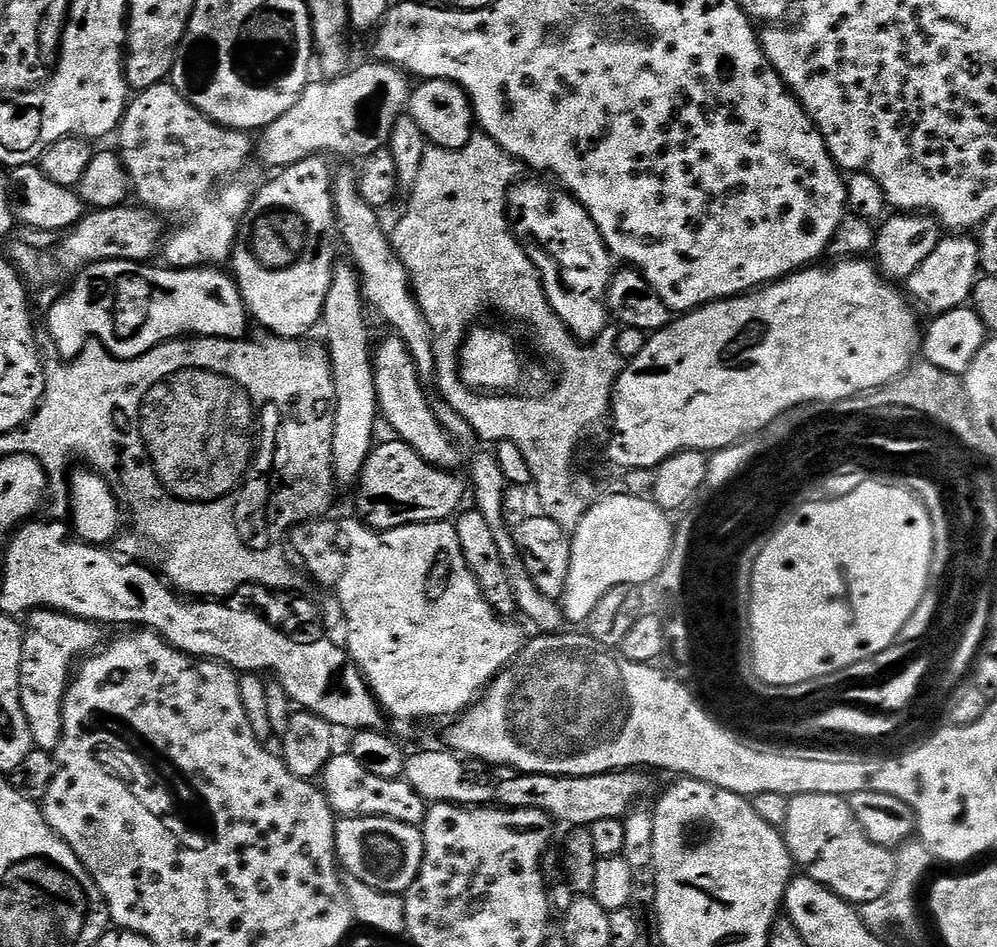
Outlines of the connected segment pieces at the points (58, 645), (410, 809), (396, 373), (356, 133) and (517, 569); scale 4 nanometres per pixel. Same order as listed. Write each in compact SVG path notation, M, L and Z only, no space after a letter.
M37 608L27 613L22 642L20 697L33 745L39 751L52 754L60 745L64 733L64 696L74 675L74 665L101 647L100 632L101 625L52 608Z
M350 752L333 755L322 773L322 790L333 811L341 817L346 816L382 816L406 822L407 825L421 827L428 809L424 801L412 786L404 779L386 779L375 777Z
M388 334L384 341L377 343L372 357L374 366L374 386L378 390L380 416L393 428L395 439L406 442L420 457L435 468L456 470L460 464L461 449L447 436L434 418L430 396L424 393L425 385L410 358L410 350L401 342L399 336Z
M371 62L372 64L364 64L361 68L353 67L351 70L344 73L343 76L337 76L335 78L321 79L321 84L316 82L309 82L304 87L302 94L298 98L298 102L294 106L290 106L290 110L286 110L286 114L282 114L282 118L278 118L273 124L263 129L261 140L258 140L258 160L261 160L266 167L272 168L271 170L283 170L291 166L291 164L297 164L299 160L305 160L311 156L323 156L325 158L332 156L341 156L344 162L359 162L364 159L365 156L374 154L374 150L385 147L390 138L390 134L394 130L394 126L398 122L400 116L405 115L410 99L410 80L407 75L401 69L394 67L392 64L381 64L379 62Z
M476 452L472 456L472 461L468 464L468 476L470 481L470 496L476 499L475 511L486 518L486 523L490 525L490 530L494 530L494 542L498 542L498 554L502 554L502 566L506 566L506 578L510 578L510 591L514 593L516 612L524 615L530 623L544 634L556 634L561 631L560 627L565 627L564 612L561 608L560 600L547 600L543 594L534 586L530 574L520 557L518 546L512 537L513 529L509 528L504 518L502 502L504 501L504 468L488 452Z

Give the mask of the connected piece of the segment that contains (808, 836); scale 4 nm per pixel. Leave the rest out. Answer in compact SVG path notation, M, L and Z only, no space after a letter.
M802 794L790 799L790 814L782 829L793 861L811 878L853 906L882 898L894 882L898 865L893 849L874 843L858 826L847 799L830 794Z

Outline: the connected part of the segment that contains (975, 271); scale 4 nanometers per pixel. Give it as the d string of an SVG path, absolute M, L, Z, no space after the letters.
M948 234L940 239L938 246L934 246L934 254L910 274L906 292L921 309L924 307L931 314L949 312L965 307L971 301L972 291L981 275L979 243L968 234Z

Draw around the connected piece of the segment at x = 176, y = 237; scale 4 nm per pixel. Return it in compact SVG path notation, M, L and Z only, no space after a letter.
M171 82L141 88L129 99L124 117L120 120L119 136L118 155L124 161L131 191L137 196L135 199L149 212L155 212L169 221L172 219L180 227L173 232L171 229L163 237L163 263L169 268L227 265L232 258L240 223L252 205L254 187L244 171L248 163L254 160L253 137L236 128L223 128L215 124L209 116L204 116L191 102L182 98Z

